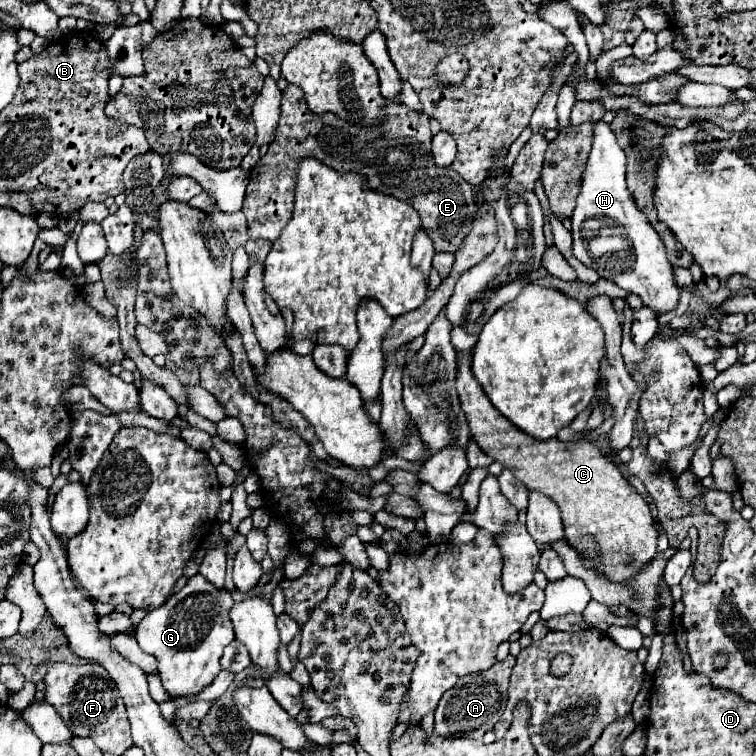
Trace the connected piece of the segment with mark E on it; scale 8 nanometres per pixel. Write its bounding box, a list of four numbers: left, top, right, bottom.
[243,85,475,253]

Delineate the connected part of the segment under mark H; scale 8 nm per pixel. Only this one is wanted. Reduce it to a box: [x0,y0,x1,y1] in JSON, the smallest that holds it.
[571,123,681,313]

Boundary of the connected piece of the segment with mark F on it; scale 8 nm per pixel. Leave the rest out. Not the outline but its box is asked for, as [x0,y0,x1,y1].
[45,663,131,755]

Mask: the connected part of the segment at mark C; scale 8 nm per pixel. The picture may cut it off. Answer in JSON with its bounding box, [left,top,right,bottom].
[457,353,659,585]

